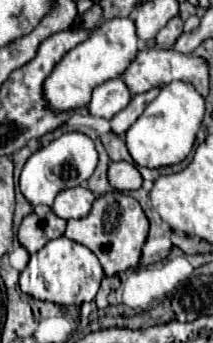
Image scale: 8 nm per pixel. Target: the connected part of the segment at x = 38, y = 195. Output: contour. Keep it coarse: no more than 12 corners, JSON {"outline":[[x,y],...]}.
{"outline":[[63,133],[27,159],[19,187],[31,205],[83,185],[97,149]]}

